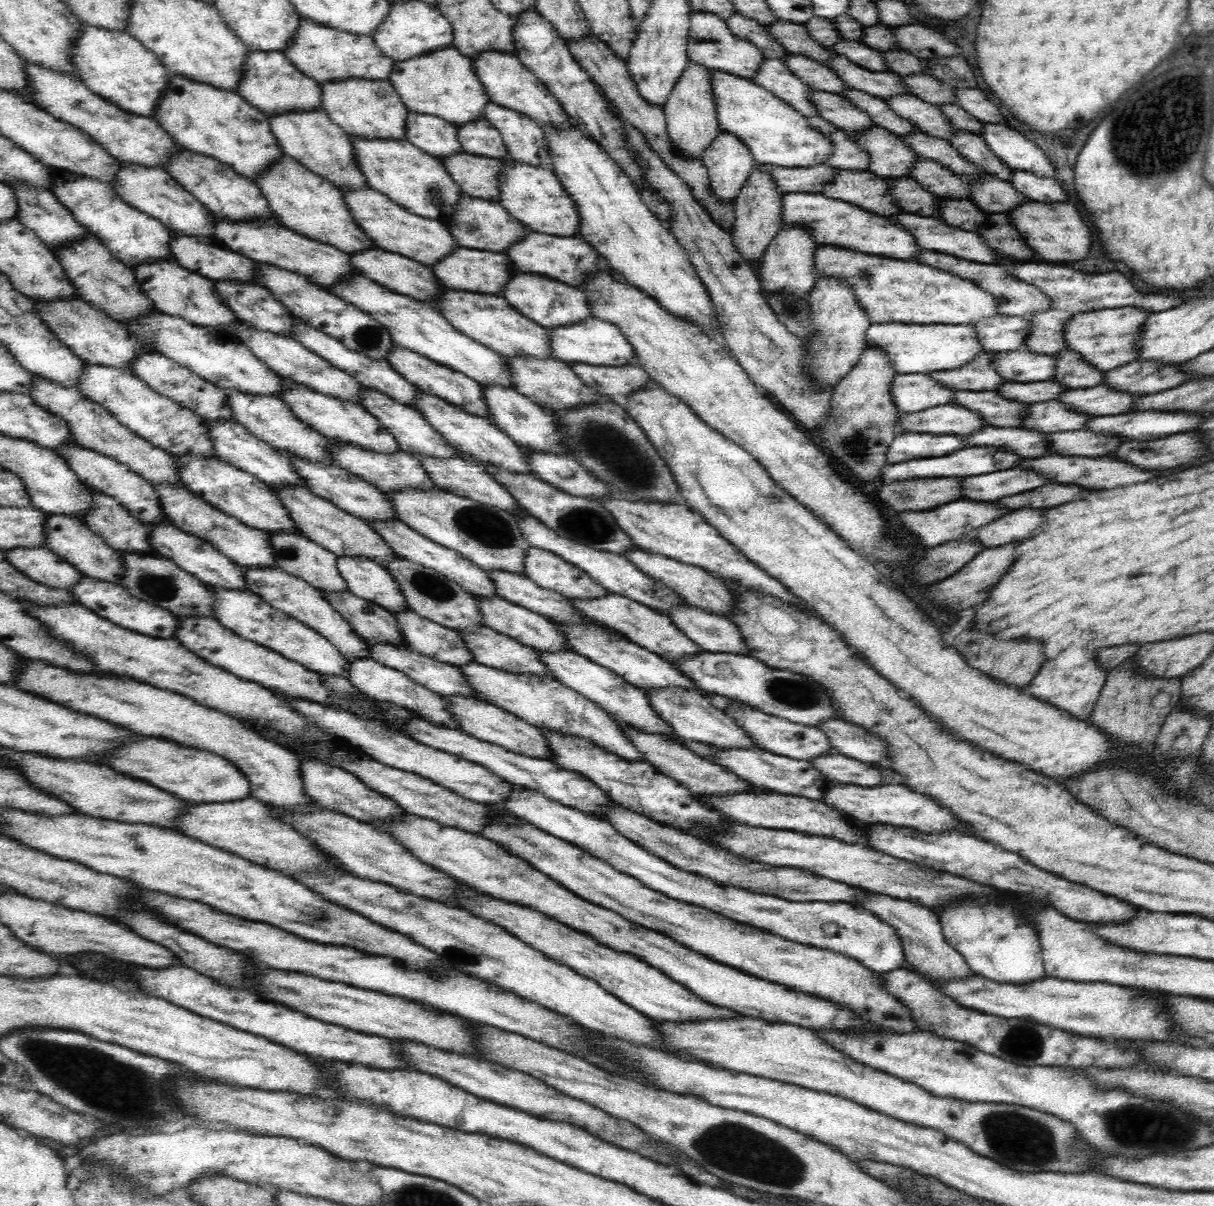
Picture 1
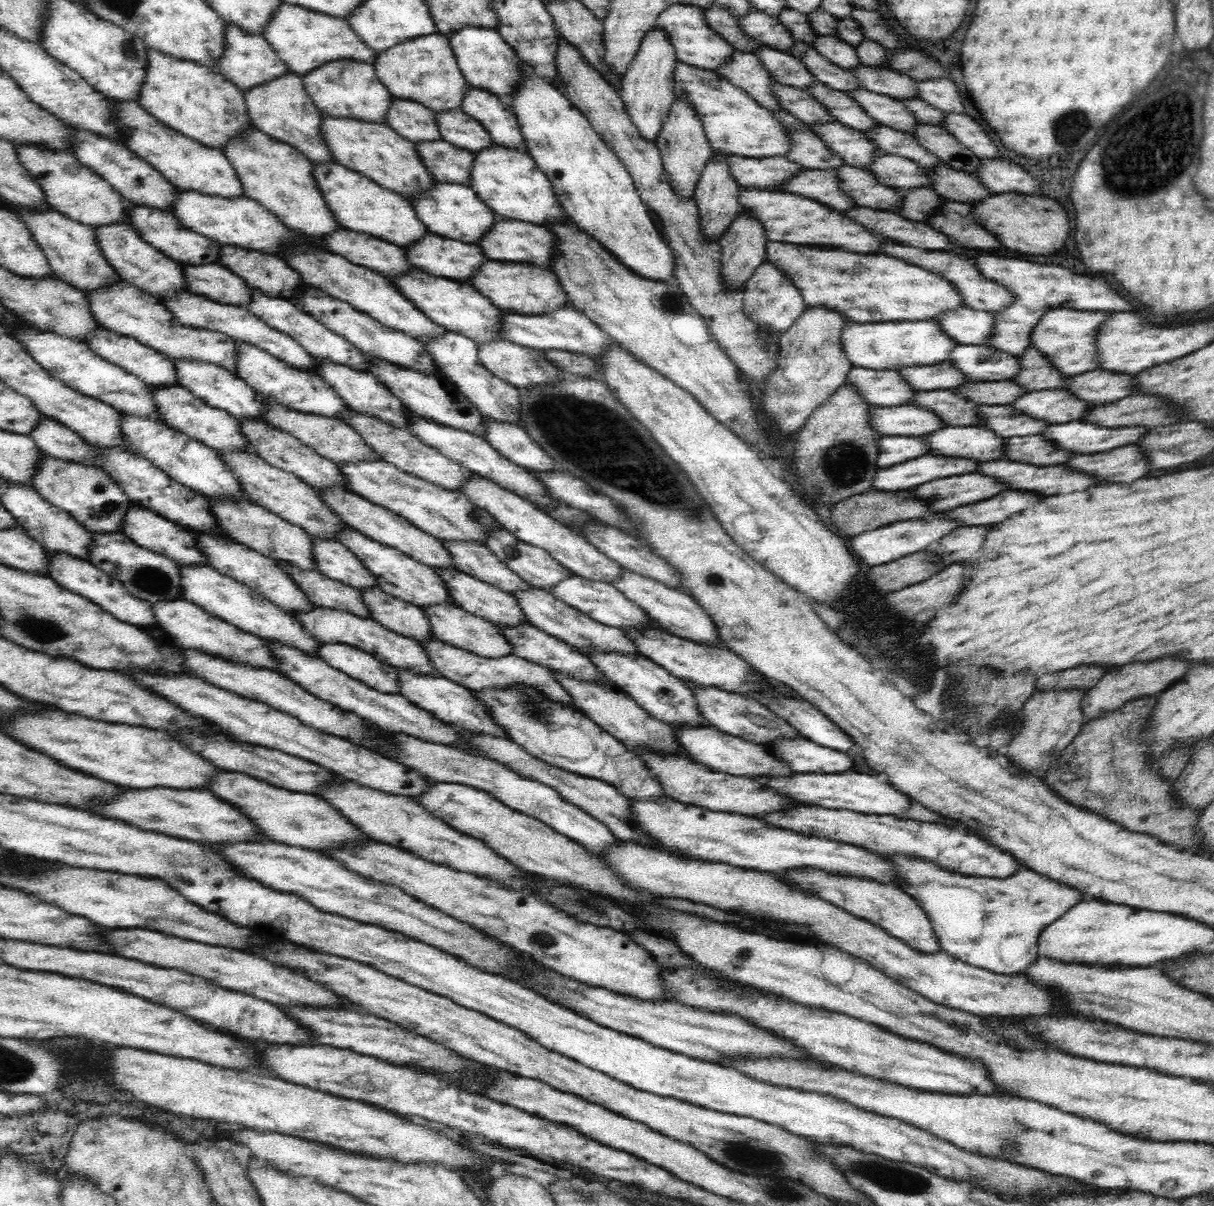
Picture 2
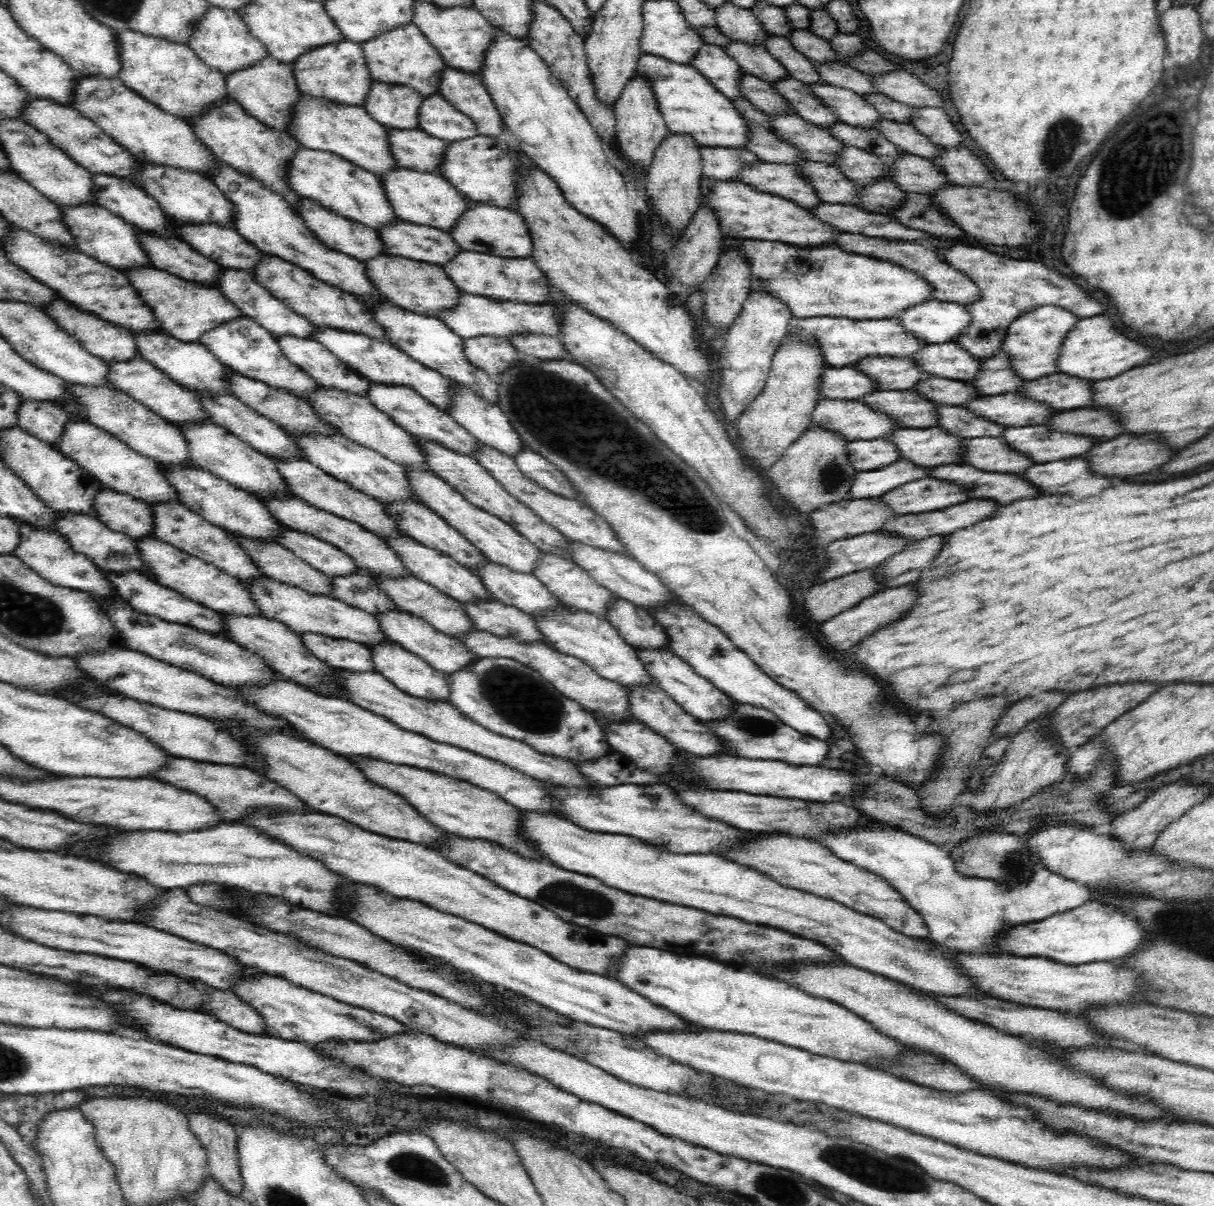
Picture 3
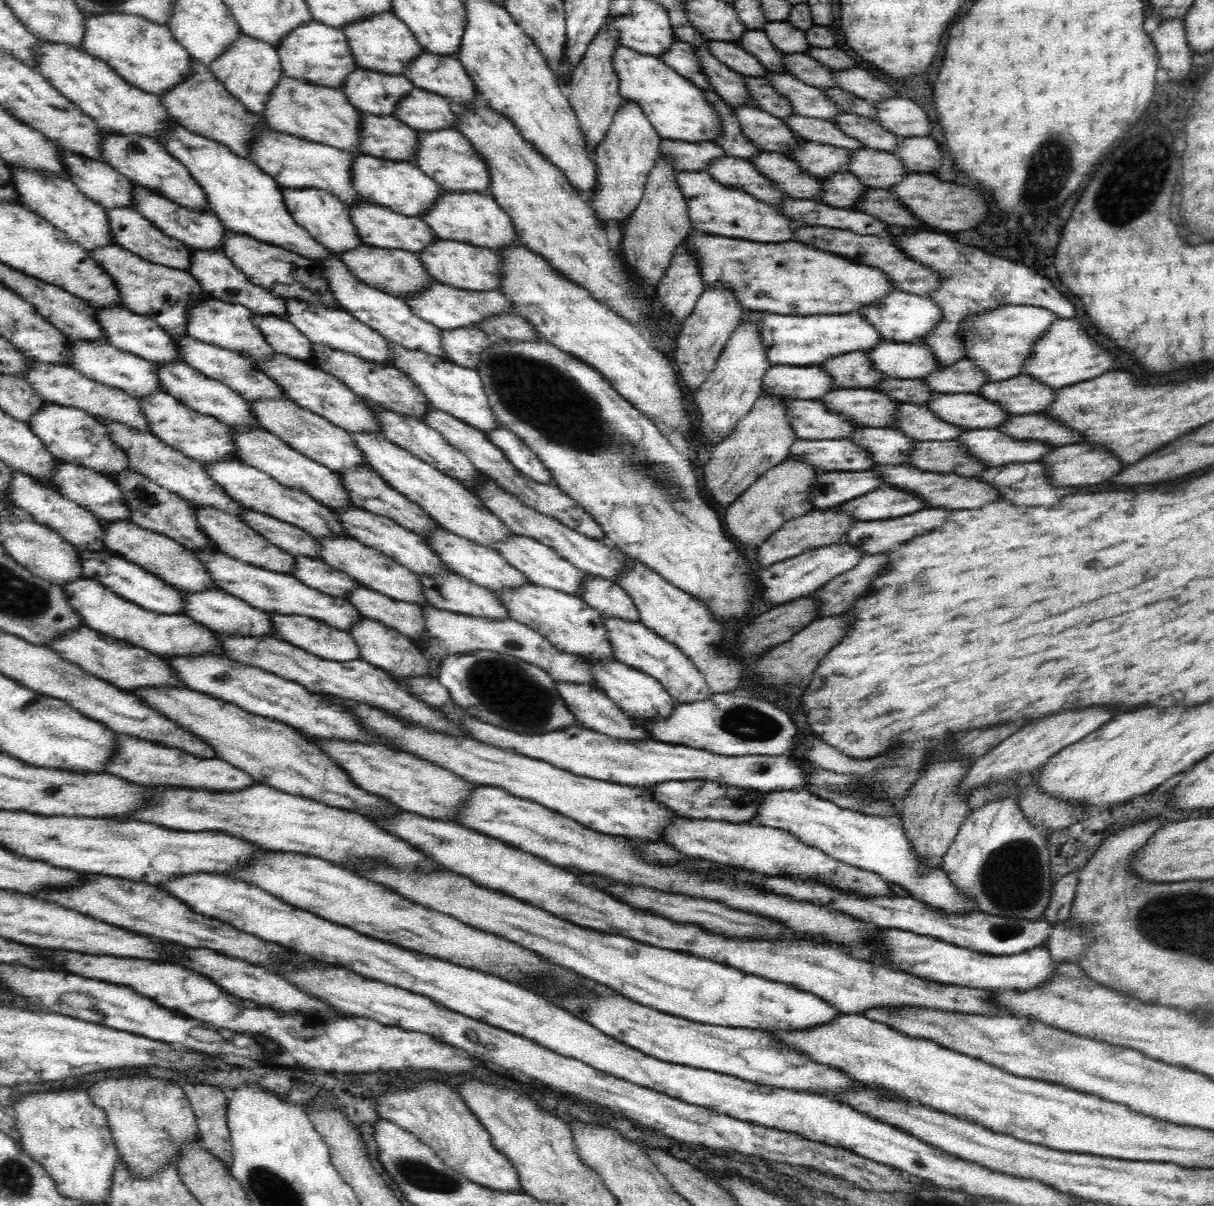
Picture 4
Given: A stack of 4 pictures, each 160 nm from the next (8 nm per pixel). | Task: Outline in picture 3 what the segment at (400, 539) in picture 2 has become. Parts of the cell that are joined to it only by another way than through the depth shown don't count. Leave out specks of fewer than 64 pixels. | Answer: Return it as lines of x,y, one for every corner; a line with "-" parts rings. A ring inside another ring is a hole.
292,457
289,461
273,458
273,462
275,463
275,468
279,470
279,474
283,476
283,482
287,484
294,496
305,500
306,503
314,505
314,507
329,512
334,516
342,517
344,520
354,521
376,536
388,538
394,537
395,533
401,533
401,536
406,536
405,532
383,510
382,502
352,488
352,486
341,480
336,480
336,478
330,476
330,473
314,466
310,461

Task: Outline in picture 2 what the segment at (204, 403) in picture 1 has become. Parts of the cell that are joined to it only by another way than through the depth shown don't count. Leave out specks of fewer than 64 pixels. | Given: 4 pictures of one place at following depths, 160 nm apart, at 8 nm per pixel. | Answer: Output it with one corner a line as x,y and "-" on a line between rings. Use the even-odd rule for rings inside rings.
100,326
100,328
91,330
87,334
86,343
98,356
117,364
126,372
143,380
148,386
182,387
179,384
179,378
175,374
175,361
153,348
148,348
146,345
138,343
137,340
122,336
119,333
113,333
109,329
104,329

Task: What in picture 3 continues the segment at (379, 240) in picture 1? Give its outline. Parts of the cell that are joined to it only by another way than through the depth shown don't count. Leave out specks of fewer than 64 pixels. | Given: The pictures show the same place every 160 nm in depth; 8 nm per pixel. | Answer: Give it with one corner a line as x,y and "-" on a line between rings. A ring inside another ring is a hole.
302,147
298,149
288,166
287,183
288,188
300,197
318,201
323,208
373,230
383,229
388,222
398,221
394,209
387,202
380,178
332,152

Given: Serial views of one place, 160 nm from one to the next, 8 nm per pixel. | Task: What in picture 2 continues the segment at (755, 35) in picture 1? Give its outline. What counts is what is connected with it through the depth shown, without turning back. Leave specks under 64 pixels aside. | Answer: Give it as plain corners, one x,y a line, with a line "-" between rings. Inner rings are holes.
718,4
704,11
710,28
716,32
716,34
721,35
736,51
751,53
754,49
766,47
761,42
750,38
750,36
739,27
737,23
738,18
732,16
726,9
720,7

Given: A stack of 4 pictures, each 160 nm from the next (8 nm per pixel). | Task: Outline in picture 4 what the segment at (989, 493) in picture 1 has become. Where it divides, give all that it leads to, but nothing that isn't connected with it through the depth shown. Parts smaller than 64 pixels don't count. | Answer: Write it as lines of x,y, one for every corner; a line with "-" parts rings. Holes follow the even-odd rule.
882,486
840,505
836,510
848,512
860,521
886,520
922,510
922,500
918,500
918,496
910,496
910,492
898,492
898,488

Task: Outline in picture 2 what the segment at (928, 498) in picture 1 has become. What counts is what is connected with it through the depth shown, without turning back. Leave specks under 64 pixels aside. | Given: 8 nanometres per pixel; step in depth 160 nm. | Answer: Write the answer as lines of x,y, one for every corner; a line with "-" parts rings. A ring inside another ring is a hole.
870,487
868,492
862,492
856,496
849,496
846,500
836,503
832,510
832,522
838,528
840,534
844,534
847,539
862,534
864,530
874,530
886,526
886,524
896,523
900,520
914,520
927,516
928,504
924,500
916,500
916,496
908,490
902,492
874,492
875,488

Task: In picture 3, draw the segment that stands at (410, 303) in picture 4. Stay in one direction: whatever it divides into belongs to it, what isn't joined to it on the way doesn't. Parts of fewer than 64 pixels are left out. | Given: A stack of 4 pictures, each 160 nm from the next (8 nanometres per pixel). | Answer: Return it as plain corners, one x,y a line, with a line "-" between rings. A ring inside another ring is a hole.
462,293
462,296
450,309
439,314
442,322
463,339
479,336
508,338
516,335
534,334
554,337
559,335
559,319
555,310
546,305
520,304
518,301
495,301
488,297

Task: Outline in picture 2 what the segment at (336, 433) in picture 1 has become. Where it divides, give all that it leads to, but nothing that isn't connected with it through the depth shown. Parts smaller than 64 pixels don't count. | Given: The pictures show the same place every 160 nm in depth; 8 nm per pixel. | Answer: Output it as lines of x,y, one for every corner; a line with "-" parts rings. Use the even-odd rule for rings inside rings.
244,341
235,342
235,360
237,374
244,379
255,391
264,398
277,401
282,407
294,409
299,413
314,413
314,415
329,417
346,423
344,417
351,412
351,408
335,393
335,390
322,377
303,369
295,369
293,365
270,356
260,347

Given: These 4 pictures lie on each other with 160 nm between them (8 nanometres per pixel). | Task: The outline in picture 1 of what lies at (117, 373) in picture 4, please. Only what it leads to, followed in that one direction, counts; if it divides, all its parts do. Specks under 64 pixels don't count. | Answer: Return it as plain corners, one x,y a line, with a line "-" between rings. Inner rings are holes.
205,421
208,435
215,447
218,458
229,465
249,472
268,486
302,486
306,487
297,471
291,466
290,456
276,450
272,445
247,432
242,424
232,421

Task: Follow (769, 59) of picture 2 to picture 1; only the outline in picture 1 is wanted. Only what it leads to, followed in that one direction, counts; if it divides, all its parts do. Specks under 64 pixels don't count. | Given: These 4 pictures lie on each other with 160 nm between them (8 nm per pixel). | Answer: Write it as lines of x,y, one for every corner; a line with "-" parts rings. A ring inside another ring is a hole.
790,55
784,61
787,70
814,91
843,94
851,88
829,66
800,55

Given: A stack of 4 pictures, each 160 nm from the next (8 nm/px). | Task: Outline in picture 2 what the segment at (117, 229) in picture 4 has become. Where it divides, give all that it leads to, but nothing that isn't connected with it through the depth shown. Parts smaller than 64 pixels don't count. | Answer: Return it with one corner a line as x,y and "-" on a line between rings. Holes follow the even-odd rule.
222,264
182,265
190,292
222,304
246,308
252,300
252,289
241,276

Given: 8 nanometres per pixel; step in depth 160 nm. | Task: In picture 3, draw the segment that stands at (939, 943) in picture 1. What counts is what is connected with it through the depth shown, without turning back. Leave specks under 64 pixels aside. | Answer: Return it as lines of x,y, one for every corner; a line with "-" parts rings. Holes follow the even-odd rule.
759,834
750,841
740,841
738,845
732,845
721,856
731,863
743,864
765,873
783,886
838,900
840,904
854,908
858,913
877,917
903,935
920,940
930,938
930,931
920,913
915,912
909,902
888,884
887,880
839,859
820,842
786,834

